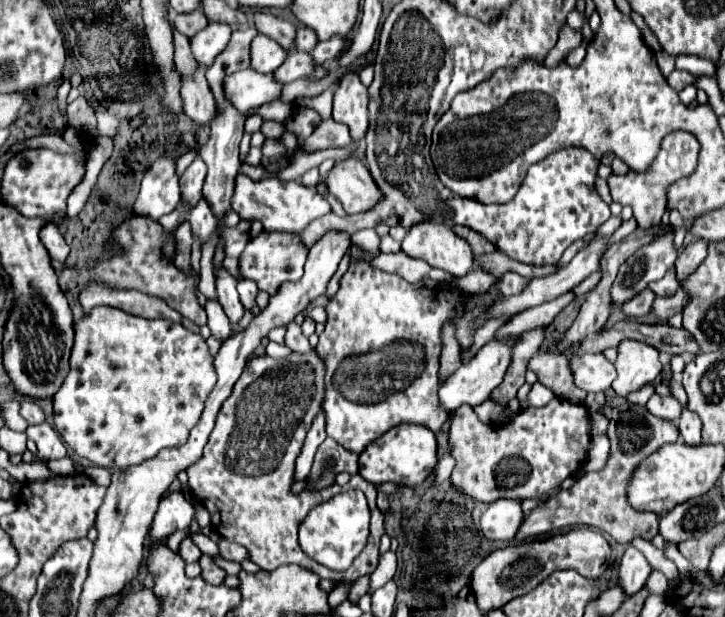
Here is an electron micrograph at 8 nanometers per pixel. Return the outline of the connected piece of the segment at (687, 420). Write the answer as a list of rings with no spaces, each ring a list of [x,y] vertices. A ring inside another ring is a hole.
[[[684,408],[684,410],[682,410],[682,416],[680,416],[680,420],[678,420],[678,430],[680,430],[682,440],[684,440],[686,444],[690,444],[690,446],[702,444],[700,428],[702,428],[700,418],[698,418],[694,412],[690,412],[688,408]]]

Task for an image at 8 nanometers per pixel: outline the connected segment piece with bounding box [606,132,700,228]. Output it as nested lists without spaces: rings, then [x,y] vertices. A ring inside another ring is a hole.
[[[670,132],[670,134],[666,134],[662,138],[660,152],[658,152],[654,164],[646,172],[628,170],[626,174],[612,172],[608,176],[606,182],[608,182],[608,188],[610,188],[612,200],[622,204],[622,206],[630,206],[634,210],[634,218],[636,218],[640,228],[650,228],[650,226],[660,224],[660,220],[666,212],[666,188],[670,184],[674,184],[676,180],[690,176],[696,170],[698,152],[700,152],[700,144],[690,132]],[[654,196],[658,196],[658,200],[654,200]]]

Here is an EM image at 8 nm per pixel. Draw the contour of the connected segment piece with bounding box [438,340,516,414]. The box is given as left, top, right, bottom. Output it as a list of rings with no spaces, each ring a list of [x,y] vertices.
[[[516,340],[488,342],[484,348],[478,350],[478,354],[470,362],[462,364],[446,382],[442,382],[440,390],[438,390],[438,398],[440,398],[440,406],[444,408],[444,412],[454,414],[458,410],[458,406],[462,406],[462,404],[468,404],[468,406],[482,404],[490,396],[490,392],[502,382],[502,376],[506,374],[506,368],[510,366],[510,360],[512,360],[514,344],[516,344]]]

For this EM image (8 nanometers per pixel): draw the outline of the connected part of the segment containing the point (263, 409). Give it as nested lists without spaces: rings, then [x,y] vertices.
[[[292,354],[284,360],[270,356],[252,358],[226,404],[222,404],[216,426],[204,446],[202,458],[192,464],[188,472],[188,484],[192,494],[212,516],[212,528],[226,540],[244,546],[250,560],[262,570],[272,572],[284,564],[298,564],[320,578],[336,582],[354,582],[360,576],[368,576],[378,566],[378,546],[384,534],[384,516],[376,506],[376,488],[360,480],[360,488],[368,498],[372,510],[368,546],[356,556],[346,572],[334,572],[314,560],[310,560],[296,538],[296,528],[302,518],[324,498],[340,492],[340,486],[332,486],[326,492],[300,492],[292,494],[294,484],[294,460],[302,450],[306,432],[312,426],[314,416],[322,408],[324,400],[324,364],[316,354],[300,356]]]

